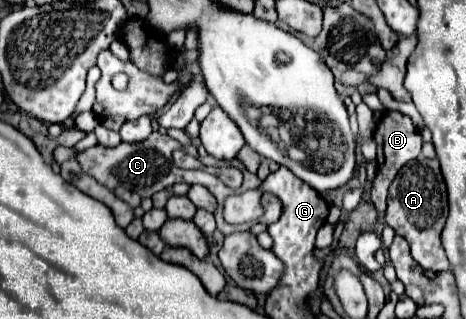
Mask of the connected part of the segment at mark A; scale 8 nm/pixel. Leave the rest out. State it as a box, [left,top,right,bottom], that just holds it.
[385,158,449,272]

